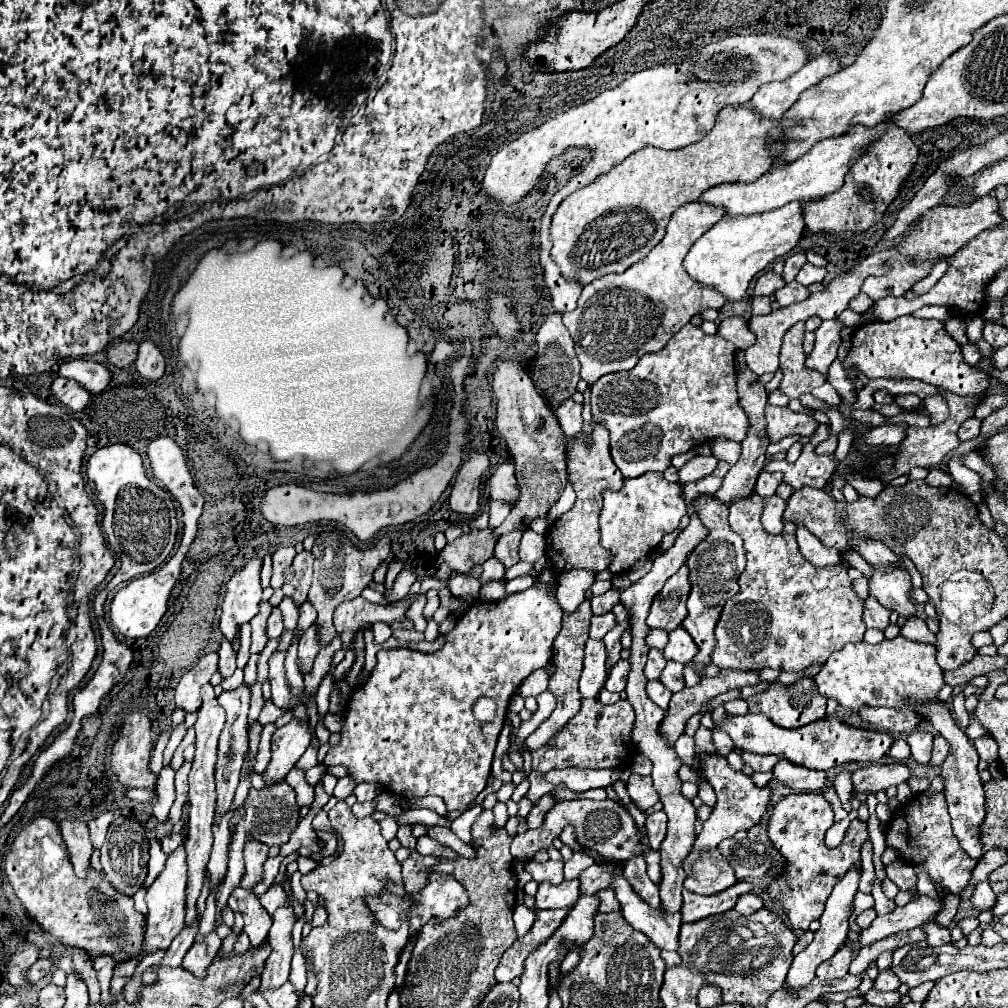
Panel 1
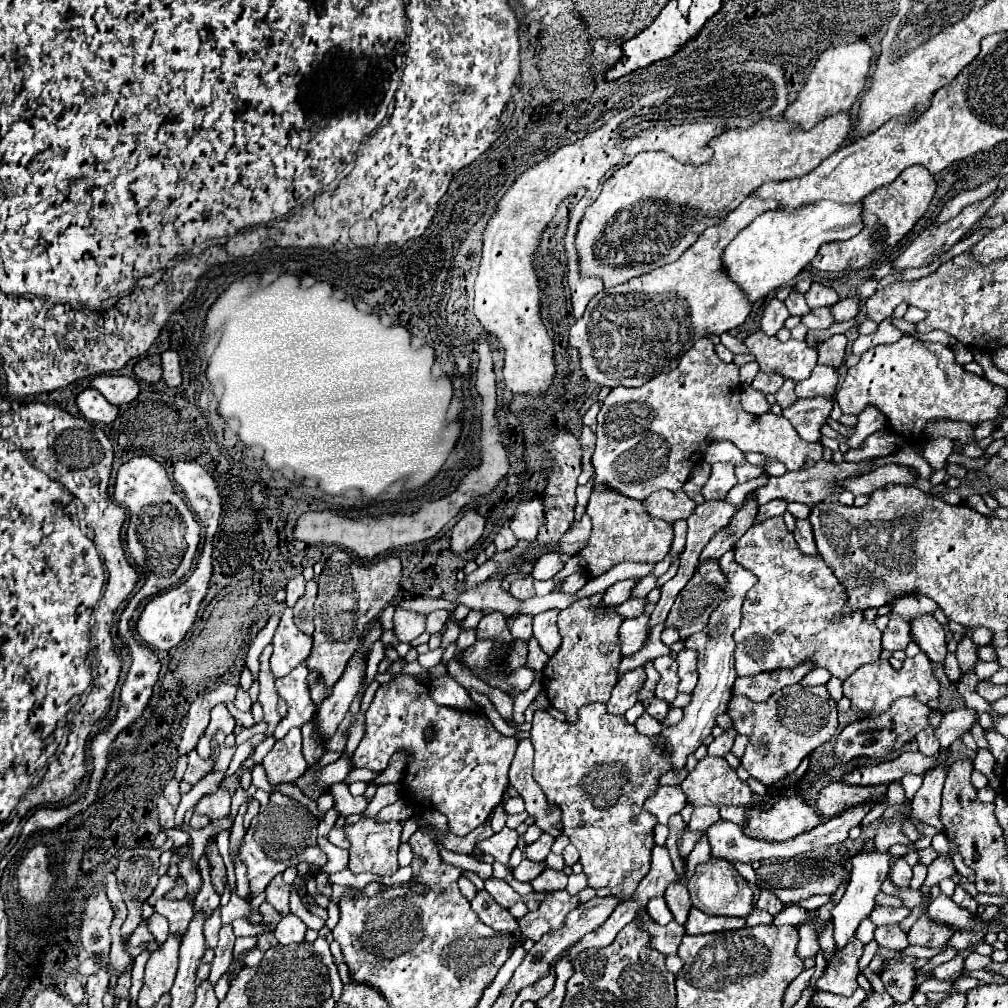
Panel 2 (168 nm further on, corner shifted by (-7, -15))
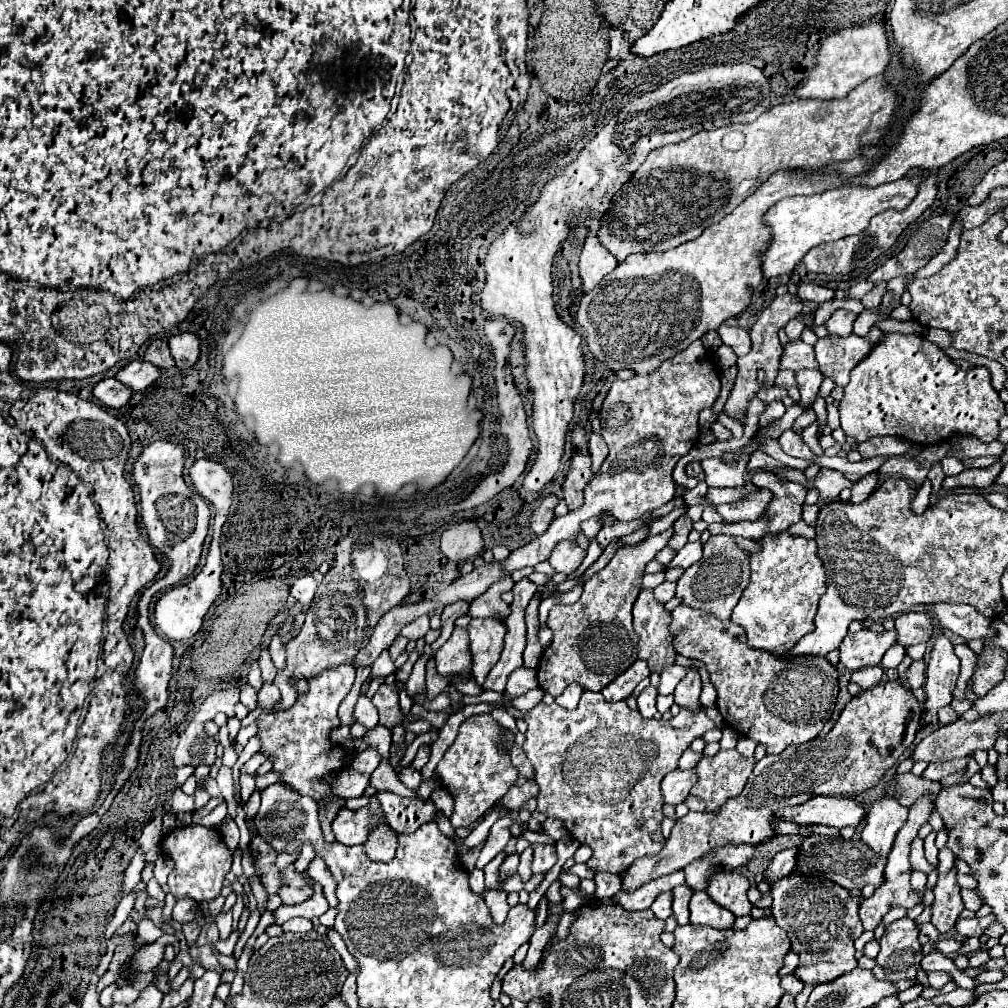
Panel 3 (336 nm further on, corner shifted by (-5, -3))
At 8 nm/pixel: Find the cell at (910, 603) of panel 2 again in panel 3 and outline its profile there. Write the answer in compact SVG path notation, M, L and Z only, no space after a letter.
M937 602L937 604L927 604L927 612L943 626L949 628L951 632L963 636L965 640L977 640L977 638L987 638L989 636L989 626L991 620L979 614L973 606L969 604L949 604L949 602Z

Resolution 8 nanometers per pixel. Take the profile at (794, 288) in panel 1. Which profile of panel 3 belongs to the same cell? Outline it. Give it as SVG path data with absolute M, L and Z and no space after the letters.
M843 308L835 310L831 314L831 318L825 322L825 328L829 330L829 334L837 334L837 336L847 336L853 330L853 322L855 322L855 314L847 312Z

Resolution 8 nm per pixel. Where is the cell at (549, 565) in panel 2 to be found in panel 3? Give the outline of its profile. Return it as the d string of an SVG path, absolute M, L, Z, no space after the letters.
M561 542L557 544L557 548L553 548L553 552L549 554L549 564L553 570L557 572L565 572L565 574L573 574L579 564L583 562L585 552L577 542Z

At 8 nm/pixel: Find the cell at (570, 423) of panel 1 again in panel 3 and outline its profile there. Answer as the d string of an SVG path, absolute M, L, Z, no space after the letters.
M593 432L589 436L589 454L591 454L591 468L593 468L593 472L599 472L601 462L607 456L607 444L601 438L601 434L597 434L597 432Z

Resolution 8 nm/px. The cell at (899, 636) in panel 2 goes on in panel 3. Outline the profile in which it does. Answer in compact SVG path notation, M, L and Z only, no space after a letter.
M905 612L901 616L895 616L893 622L897 630L897 642L905 648L919 642L927 642L931 638L931 616L925 612Z

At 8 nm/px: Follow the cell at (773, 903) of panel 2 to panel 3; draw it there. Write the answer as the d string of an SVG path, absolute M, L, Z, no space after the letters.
M787 848L787 850L781 850L779 854L775 854L775 858L769 862L769 866L763 872L765 882L773 884L773 882L781 880L783 876L789 876L795 866L795 856L797 856L797 848Z

